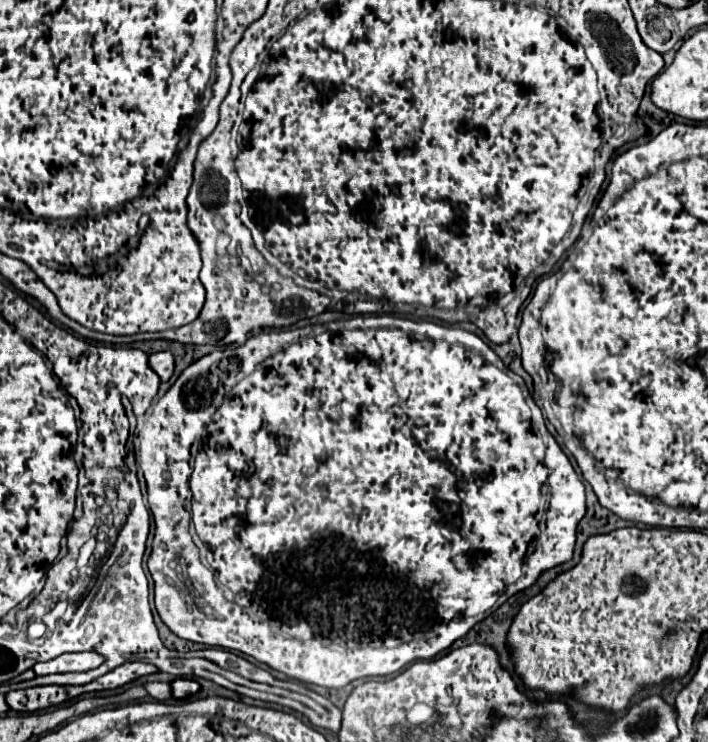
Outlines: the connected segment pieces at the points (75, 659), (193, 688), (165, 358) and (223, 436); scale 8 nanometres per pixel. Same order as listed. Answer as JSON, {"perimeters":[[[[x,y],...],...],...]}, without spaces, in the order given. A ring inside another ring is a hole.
{"perimeters":[[[[81,652],[81,654],[63,654],[49,662],[39,662],[33,666],[35,674],[55,674],[55,672],[85,672],[103,664],[103,656],[97,652]]],[[[177,678],[171,682],[171,696],[177,698],[177,700],[183,700],[183,698],[189,698],[193,694],[197,694],[199,690],[199,684],[195,680],[185,680],[185,678]]],[[[157,352],[157,354],[149,356],[149,366],[157,372],[161,382],[167,382],[171,378],[171,374],[173,374],[175,360],[173,360],[171,352]]],[[[355,316],[355,318],[349,318],[349,320],[339,320],[339,322],[331,322],[331,324],[323,324],[323,326],[263,330],[261,334],[249,338],[249,340],[247,340],[243,346],[239,346],[239,348],[237,348],[237,346],[227,346],[227,348],[223,348],[223,350],[215,350],[215,352],[211,352],[211,354],[199,358],[197,362],[193,362],[189,368],[185,368],[185,370],[181,372],[181,376],[175,380],[175,384],[157,400],[153,412],[149,414],[149,420],[147,420],[147,424],[145,424],[145,430],[143,430],[141,436],[139,436],[139,466],[141,466],[141,470],[143,474],[145,474],[145,482],[147,486],[149,486],[149,490],[147,490],[148,504],[149,508],[151,508],[151,514],[153,514],[153,520],[155,520],[153,550],[151,550],[151,556],[149,556],[149,562],[147,562],[147,566],[149,566],[149,570],[151,570],[151,576],[153,576],[153,582],[155,582],[155,608],[157,608],[161,620],[163,620],[163,622],[169,626],[169,630],[171,630],[173,634],[177,634],[179,638],[191,640],[191,642],[199,642],[199,644],[205,644],[205,646],[221,646],[205,648],[205,650],[197,650],[197,652],[187,652],[185,656],[187,656],[187,658],[199,656],[199,658],[197,658],[197,666],[201,666],[203,670],[209,670],[209,672],[219,674],[221,678],[225,678],[225,682],[229,680],[229,682],[233,682],[233,684],[239,684],[239,686],[245,686],[245,688],[251,688],[251,690],[259,690],[259,692],[267,692],[267,694],[275,694],[275,696],[281,696],[281,698],[295,700],[295,702],[299,702],[299,704],[311,708],[313,712],[317,712],[323,720],[327,720],[327,710],[325,710],[323,704],[321,704],[323,698],[327,698],[329,702],[332,702],[337,706],[337,704],[329,698],[329,690],[341,690],[343,691],[343,694],[347,694],[345,700],[343,700],[343,704],[341,704],[341,708],[339,708],[339,710],[342,710],[351,689],[354,689],[357,687],[356,685],[361,684],[361,679],[357,680],[357,678],[387,676],[387,674],[393,674],[393,672],[401,670],[401,668],[407,666],[409,662],[425,660],[425,658],[435,658],[435,654],[447,650],[459,636],[465,636],[467,630],[469,630],[473,624],[478,623],[479,620],[483,620],[486,617],[486,614],[483,614],[483,612],[487,612],[495,602],[496,604],[493,610],[499,608],[501,604],[519,592],[519,590],[525,590],[527,586],[531,586],[543,570],[549,570],[549,568],[561,564],[561,562],[567,562],[567,560],[573,556],[577,522],[585,516],[585,486],[583,486],[583,482],[579,480],[577,472],[573,470],[569,458],[561,452],[561,448],[557,446],[555,438],[553,438],[547,430],[541,410],[536,405],[529,390],[526,388],[524,380],[505,367],[501,359],[490,346],[479,338],[479,336],[475,336],[474,333],[467,332],[467,330],[463,330],[463,328],[455,328],[455,326],[453,326],[453,328],[445,328],[445,326],[441,326],[441,324],[427,322],[427,320],[419,320],[419,322],[417,322],[417,320],[393,318],[393,316]],[[229,650],[243,652],[243,654],[247,654],[247,656],[253,656],[257,662],[267,664],[272,676],[267,670],[263,670],[261,666],[255,666],[255,664],[251,664],[249,660],[245,660],[243,656],[233,654],[233,652],[229,652]]]]}

